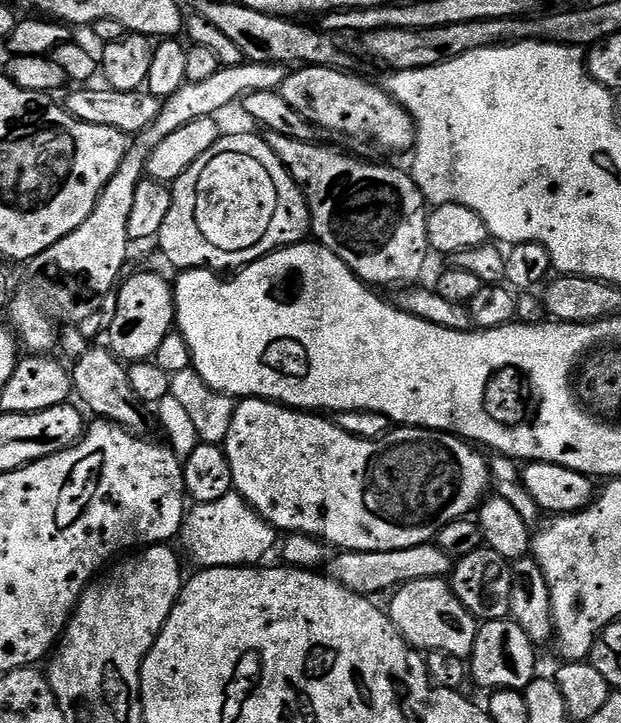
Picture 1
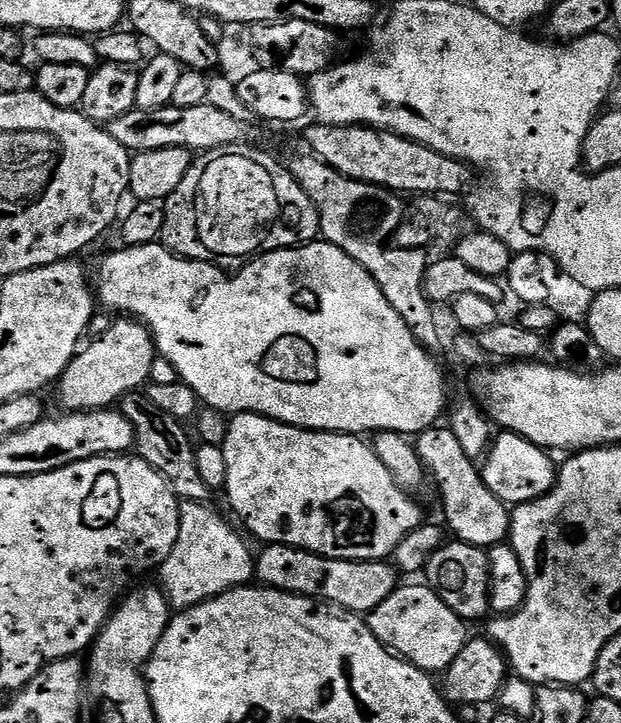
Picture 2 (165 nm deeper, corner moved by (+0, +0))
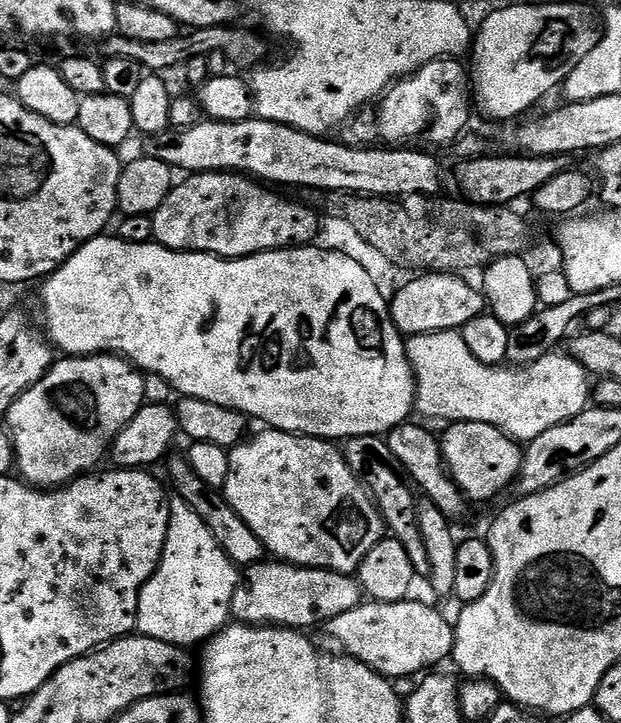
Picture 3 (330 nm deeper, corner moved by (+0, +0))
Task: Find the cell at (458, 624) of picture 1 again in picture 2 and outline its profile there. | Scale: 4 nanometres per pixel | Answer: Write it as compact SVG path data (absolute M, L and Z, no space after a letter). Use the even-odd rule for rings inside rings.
M427 583L397 587L373 612L367 613L368 629L379 638L384 647L395 652L415 668L429 674L440 674L449 668L463 650L470 633L460 619Z

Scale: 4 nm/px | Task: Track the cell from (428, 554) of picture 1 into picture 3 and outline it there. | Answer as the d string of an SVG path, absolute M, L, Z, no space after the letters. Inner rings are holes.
M265 558L259 564L249 564L243 569L238 586L234 590L230 616L237 624L309 630L308 628L314 627L315 624L327 625L328 621L338 618L338 614L354 610L361 602L360 581L355 575L347 572L331 572L328 568L303 568L300 564Z

